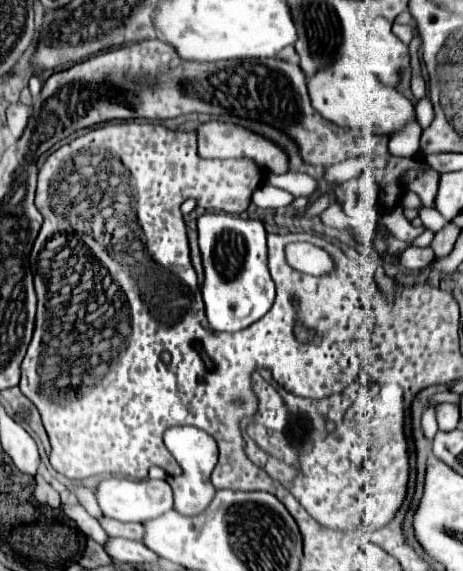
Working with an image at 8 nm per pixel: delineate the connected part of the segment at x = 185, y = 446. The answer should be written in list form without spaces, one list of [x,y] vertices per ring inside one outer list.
[[[170,427],[164,433],[164,443],[184,471],[180,477],[166,479],[174,491],[174,509],[182,515],[202,513],[210,505],[210,501],[214,499],[214,493],[216,493],[216,489],[210,483],[210,474],[218,462],[216,441],[210,435],[206,435],[202,429],[196,429],[196,427]]]

